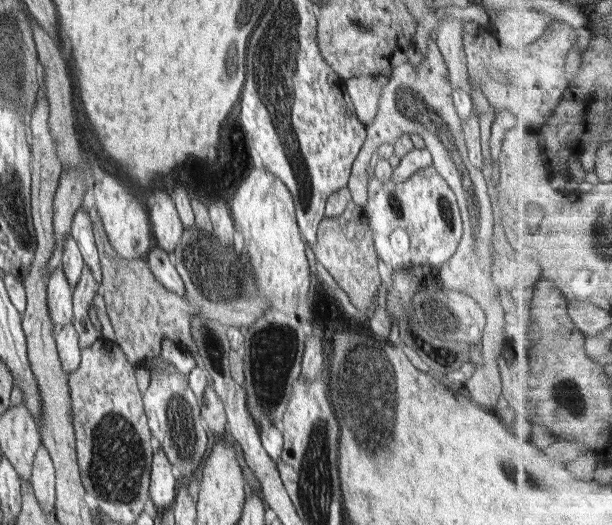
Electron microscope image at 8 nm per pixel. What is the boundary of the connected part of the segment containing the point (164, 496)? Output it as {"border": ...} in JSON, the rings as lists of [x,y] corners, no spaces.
{"border":[[[155,445],[152,454],[149,496],[152,498],[154,506],[166,508],[176,500],[177,479],[174,476],[170,462],[161,449]]]}

